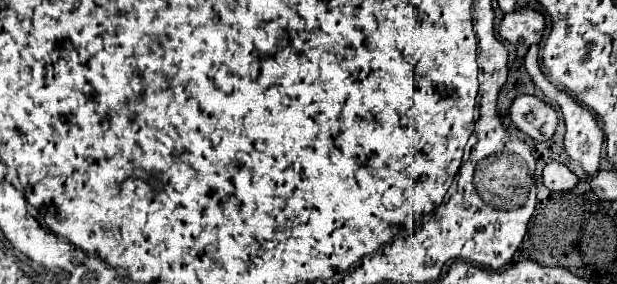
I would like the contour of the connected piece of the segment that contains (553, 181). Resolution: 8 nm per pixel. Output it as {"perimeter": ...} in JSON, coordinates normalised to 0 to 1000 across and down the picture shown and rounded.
{"perimeter":[[[895,570],[882,592],[878,606],[878,641],[888,669],[898,669],[898,676],[911,676],[911,669],[924,669],[934,655],[937,627],[934,613],[927,613],[921,599],[917,577],[908,577],[908,570]]]}

